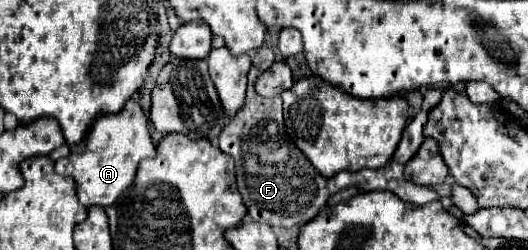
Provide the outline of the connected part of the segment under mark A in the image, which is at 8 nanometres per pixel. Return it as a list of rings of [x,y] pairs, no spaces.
[[[131,100],[123,112],[101,116],[95,120],[93,128],[87,134],[85,144],[77,144],[71,148],[71,154],[67,158],[61,158],[55,162],[55,172],[61,176],[71,176],[77,182],[77,196],[79,202],[89,206],[111,206],[135,180],[137,166],[143,158],[153,158],[155,146],[151,142],[149,130],[147,130],[147,118],[141,110],[141,106]]]

